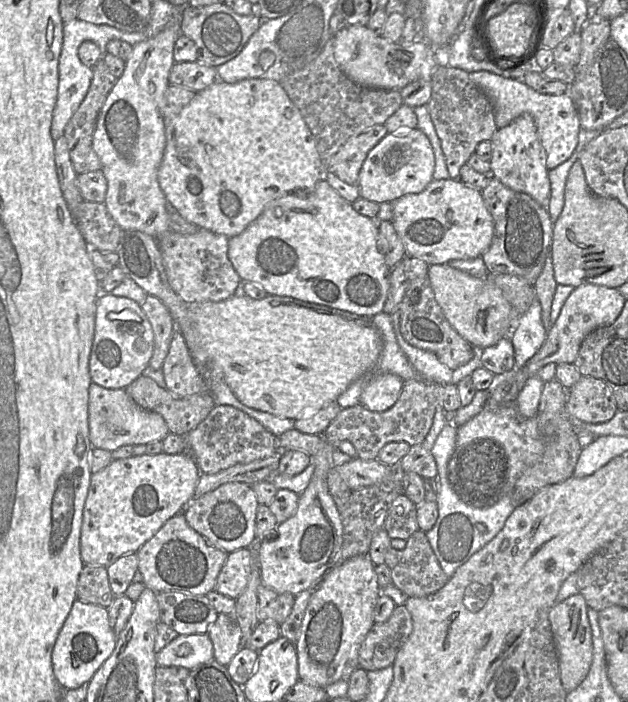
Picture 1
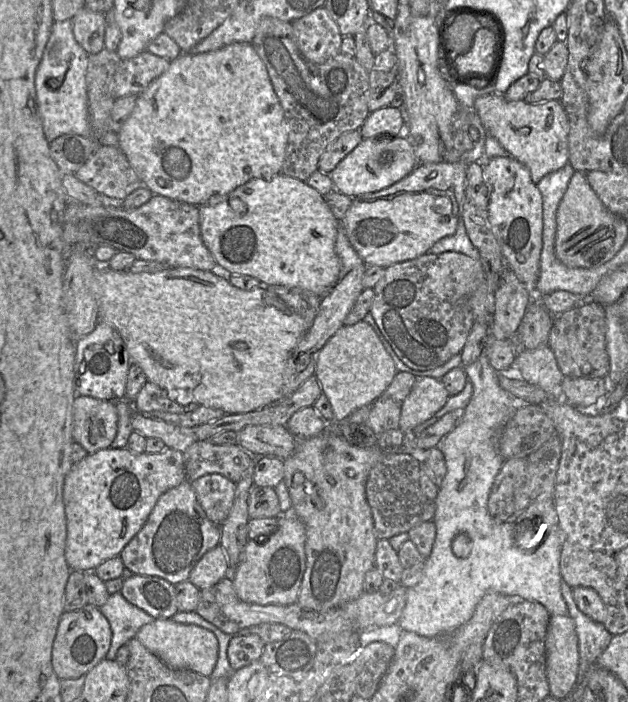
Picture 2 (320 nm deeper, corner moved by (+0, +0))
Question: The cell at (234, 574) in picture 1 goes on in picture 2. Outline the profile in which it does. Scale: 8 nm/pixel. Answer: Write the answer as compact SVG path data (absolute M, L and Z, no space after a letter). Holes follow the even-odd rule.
M220 545L207 551L195 564L188 581L199 590L207 589L222 578L228 576L230 566L223 548Z

